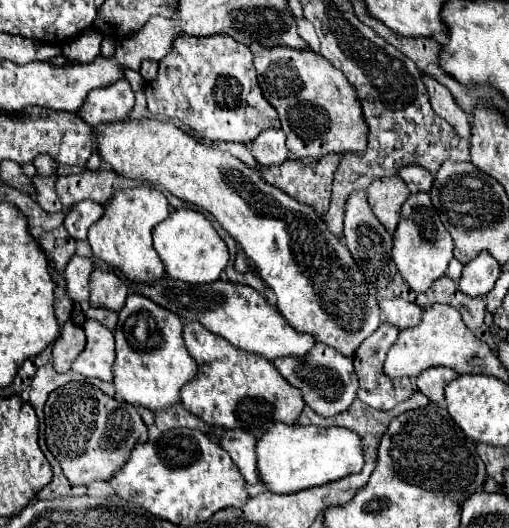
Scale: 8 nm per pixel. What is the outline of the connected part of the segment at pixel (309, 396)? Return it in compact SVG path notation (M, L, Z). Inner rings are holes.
M316 344L302 360L292 356L292 358L272 360L272 364L288 384L292 384L294 388L298 388L302 392L306 406L310 406L316 414L320 414L324 418L338 416L356 398L358 378L356 378L354 366L352 366L352 358L342 356L340 352L336 352L334 348L330 348L326 344Z

